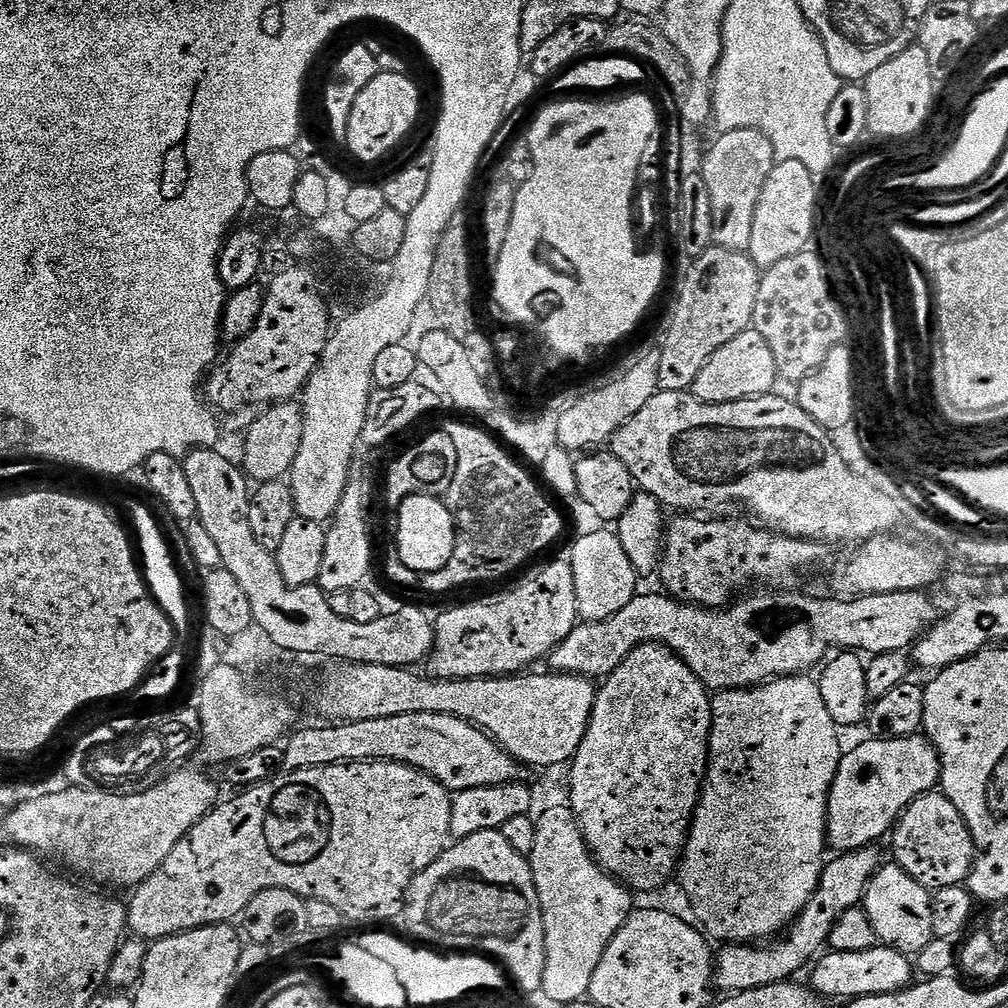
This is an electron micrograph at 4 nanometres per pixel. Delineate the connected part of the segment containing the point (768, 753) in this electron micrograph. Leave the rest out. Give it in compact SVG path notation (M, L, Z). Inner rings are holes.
M808 674L777 676L776 679L768 680L765 684L758 684L754 688L729 688L727 690L717 691L712 696L712 729L710 730L710 738L708 739L708 771L704 774L704 786L700 789L700 801L696 804L696 813L692 815L692 825L688 828L688 840L684 843L684 855L680 857L678 881L680 880L685 894L688 895L689 902L692 903L693 910L696 911L697 918L695 917L695 919L699 921L703 931L713 941L720 940L719 942L727 942L729 944L750 944L753 942L767 941L769 938L783 933L786 926L791 925L792 921L796 919L796 916L806 906L806 902L810 902L814 890L818 890L820 875L826 863L826 855L824 856L824 852L826 853L826 845L828 843L828 795L832 789L834 778L838 774L838 766L840 765L840 757L842 755L842 747L840 748L840 735L842 735L842 732L831 718L829 711L826 710L825 699L822 698L817 681L813 677L810 677L811 675Z

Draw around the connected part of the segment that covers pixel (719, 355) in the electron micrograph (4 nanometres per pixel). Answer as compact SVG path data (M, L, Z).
M754 327L742 330L738 338L730 338L726 346L721 346L706 358L706 366L694 378L694 386L691 388L692 395L707 404L721 404L722 402L738 402L755 396L766 396L773 391L772 388L778 381L774 353L766 343L766 338L758 334Z

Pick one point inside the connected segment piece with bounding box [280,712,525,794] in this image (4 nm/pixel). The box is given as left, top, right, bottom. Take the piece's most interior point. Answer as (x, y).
(457, 754)

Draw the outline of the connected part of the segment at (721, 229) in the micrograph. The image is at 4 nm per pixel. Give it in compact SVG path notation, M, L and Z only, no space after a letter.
M739 128L720 132L717 140L707 145L702 157L700 173L706 178L706 190L710 190L710 214L712 215L712 244L735 252L747 252L750 233L754 230L754 210L758 197L770 170L778 163L770 138L757 128Z

